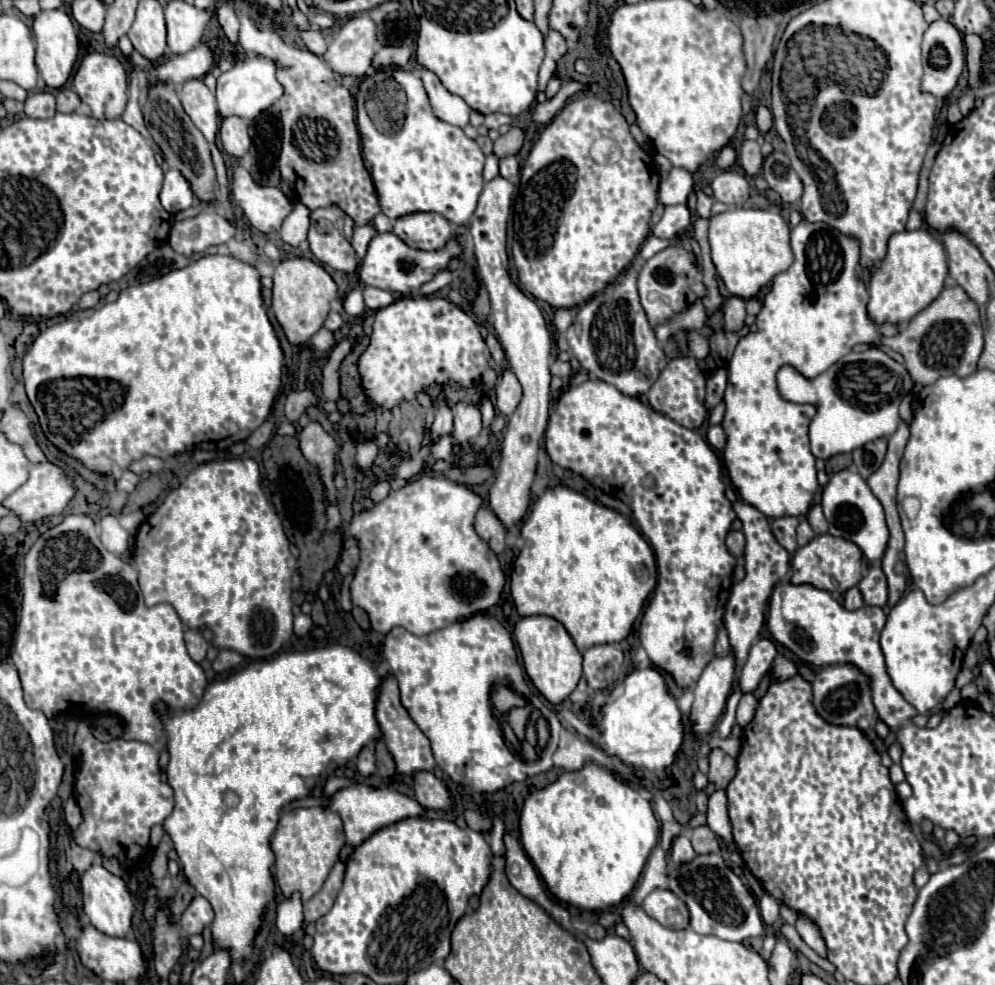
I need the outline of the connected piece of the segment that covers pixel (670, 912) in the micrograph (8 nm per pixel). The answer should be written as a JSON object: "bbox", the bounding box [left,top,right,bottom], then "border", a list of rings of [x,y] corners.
{"bbox":[642,888,690,930],"border":[[[656,888],[654,892],[650,892],[644,898],[642,908],[648,916],[658,920],[666,928],[682,930],[688,928],[690,924],[690,914],[686,904],[668,888]]]}

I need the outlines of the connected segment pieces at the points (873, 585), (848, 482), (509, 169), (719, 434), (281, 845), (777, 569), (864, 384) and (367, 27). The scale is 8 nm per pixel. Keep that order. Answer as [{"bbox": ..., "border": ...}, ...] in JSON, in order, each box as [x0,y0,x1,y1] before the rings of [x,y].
[{"bbox":[858,566,888,606],"border":[[[872,566],[866,576],[860,580],[858,584],[864,604],[868,606],[884,606],[888,600],[888,584],[886,584],[886,576],[882,572],[882,568]]]},{"bbox":[822,468,888,562],"border":[[[844,468],[830,476],[828,484],[822,490],[822,508],[824,508],[824,516],[828,520],[828,526],[830,526],[828,532],[832,536],[842,536],[842,538],[858,544],[864,554],[864,562],[882,558],[886,544],[888,544],[884,508],[878,502],[878,498],[872,494],[872,490],[868,488],[866,480],[856,470]]]},{"bbox":[500,156,520,180],"border":[[[506,156],[500,160],[500,176],[506,180],[516,180],[520,172],[520,164],[516,160],[516,156]]]},{"bbox":[706,426,724,452],"border":[[[710,426],[708,432],[706,432],[706,438],[708,438],[710,446],[716,448],[718,452],[724,448],[724,430],[722,430],[722,426]]]},{"bbox":[270,808,344,902],"border":[[[296,808],[280,816],[274,836],[270,840],[276,856],[276,882],[286,898],[300,892],[302,902],[310,900],[324,884],[338,854],[344,846],[344,828],[336,812],[328,808]]]},{"bbox":[724,500,790,682],"border":[[[738,500],[738,502],[732,502],[732,510],[740,518],[742,530],[746,534],[746,578],[742,582],[734,584],[728,604],[726,604],[726,614],[724,614],[724,626],[730,634],[730,646],[732,646],[732,654],[734,654],[734,674],[736,674],[736,682],[738,682],[738,676],[746,662],[748,650],[750,650],[752,642],[758,638],[758,632],[764,624],[764,608],[770,598],[770,592],[776,582],[782,582],[782,578],[786,574],[790,574],[790,554],[776,542],[770,526],[768,526],[768,520],[754,506]]]},{"bbox":[778,348,914,460],"border":[[[870,348],[868,352],[846,354],[838,364],[832,364],[828,372],[814,380],[806,380],[790,366],[784,366],[778,372],[778,388],[790,402],[818,406],[818,412],[809,424],[809,442],[816,458],[828,460],[834,454],[852,452],[866,442],[894,434],[900,424],[900,400],[912,392],[914,380],[900,362],[878,348]]]},{"bbox":[324,14,376,78],"border":[[[362,14],[332,34],[328,40],[328,50],[324,52],[324,60],[340,76],[364,78],[374,72],[374,44],[376,24],[368,14]]]}]

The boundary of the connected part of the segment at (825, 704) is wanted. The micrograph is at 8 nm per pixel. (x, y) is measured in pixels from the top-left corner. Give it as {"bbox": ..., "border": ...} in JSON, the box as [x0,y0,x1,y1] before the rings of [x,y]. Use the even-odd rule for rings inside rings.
{"bbox":[812,664,876,730],"border":[[[834,664],[834,666],[822,668],[816,674],[816,680],[812,686],[814,686],[814,706],[826,722],[868,730],[872,726],[872,718],[876,720],[870,678],[864,672],[860,672],[854,664]]]}

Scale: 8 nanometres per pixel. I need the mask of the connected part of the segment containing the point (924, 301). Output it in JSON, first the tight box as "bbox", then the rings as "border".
{"bbox":[868,230,948,324],"border":[[[914,230],[900,232],[888,240],[888,252],[880,266],[874,270],[870,278],[870,300],[868,300],[868,316],[874,324],[908,324],[920,310],[924,310],[944,288],[944,278],[948,274],[944,244],[930,230]]]}

